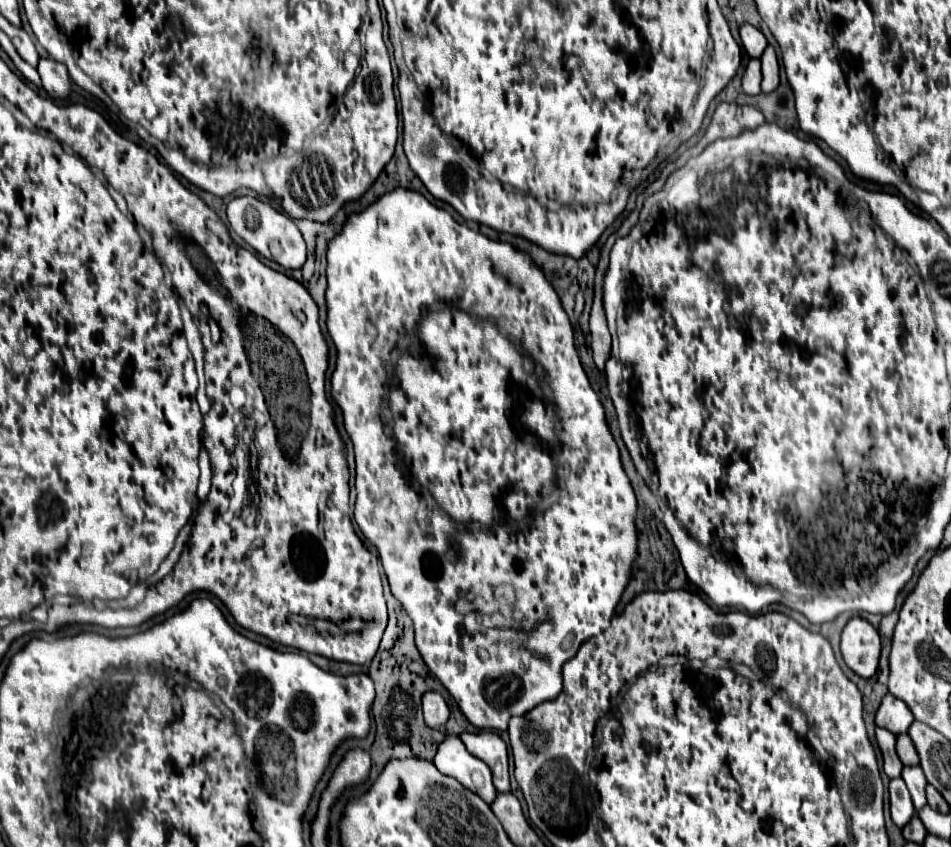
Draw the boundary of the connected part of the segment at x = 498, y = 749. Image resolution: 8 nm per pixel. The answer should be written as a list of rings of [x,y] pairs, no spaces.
[[[478,732],[460,734],[466,750],[472,756],[484,760],[494,776],[494,786],[498,792],[510,792],[510,776],[508,776],[508,746],[496,732]]]

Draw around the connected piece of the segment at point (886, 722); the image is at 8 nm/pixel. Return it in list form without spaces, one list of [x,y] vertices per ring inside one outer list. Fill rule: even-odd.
[[[886,694],[876,712],[876,724],[898,736],[898,734],[904,734],[912,722],[914,718],[908,706],[902,700],[894,698],[892,694]]]

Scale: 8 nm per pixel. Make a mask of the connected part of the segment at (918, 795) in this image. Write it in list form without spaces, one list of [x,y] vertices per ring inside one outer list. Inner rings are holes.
[[[904,766],[902,770],[902,780],[906,782],[910,794],[912,794],[912,802],[914,808],[920,810],[920,806],[926,806],[926,778],[924,772],[920,770],[920,766]]]

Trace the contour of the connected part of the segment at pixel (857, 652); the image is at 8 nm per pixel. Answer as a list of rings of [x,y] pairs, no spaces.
[[[856,616],[846,624],[842,632],[840,650],[842,650],[844,662],[858,676],[870,678],[878,670],[880,634],[868,620]]]

